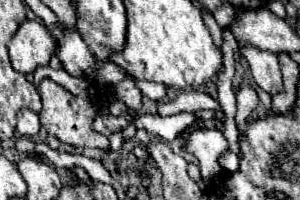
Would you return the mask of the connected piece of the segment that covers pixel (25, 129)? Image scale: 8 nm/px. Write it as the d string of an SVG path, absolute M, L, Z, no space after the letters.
M21 111L17 115L17 133L23 135L23 137L35 137L41 129L41 121L39 121L39 115L35 111Z

